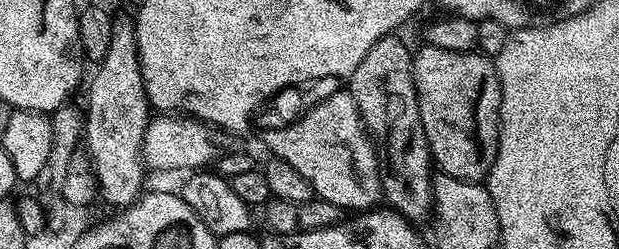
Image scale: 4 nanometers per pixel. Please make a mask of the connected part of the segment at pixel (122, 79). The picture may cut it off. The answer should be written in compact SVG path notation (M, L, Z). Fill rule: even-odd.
M114 17L111 28L111 48L96 67L97 75L89 82L89 107L84 107L85 132L83 145L93 162L93 175L97 178L100 197L109 206L132 206L142 193L141 181L147 173L142 159L145 130L151 121L149 98L143 88L137 28L132 17Z

